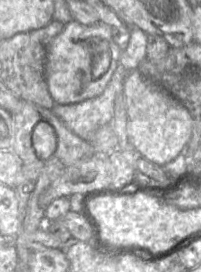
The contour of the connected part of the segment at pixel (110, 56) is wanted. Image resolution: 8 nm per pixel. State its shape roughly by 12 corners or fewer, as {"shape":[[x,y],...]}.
{"shape":[[72,20],[47,47],[55,104],[99,96],[119,65],[113,27]]}

